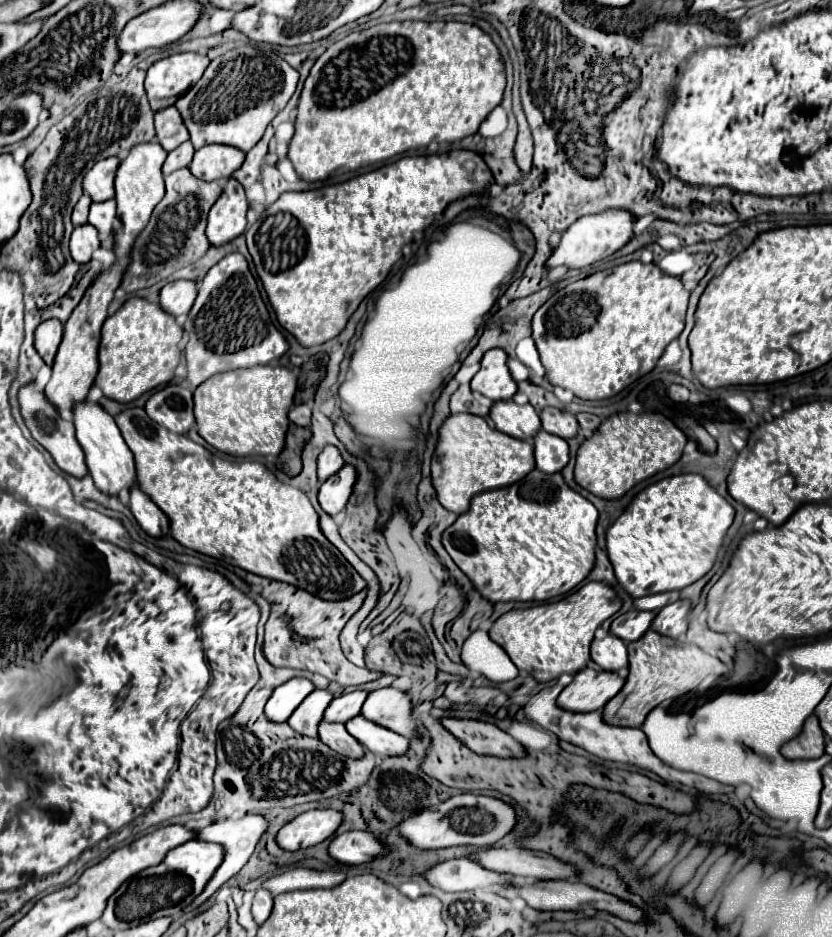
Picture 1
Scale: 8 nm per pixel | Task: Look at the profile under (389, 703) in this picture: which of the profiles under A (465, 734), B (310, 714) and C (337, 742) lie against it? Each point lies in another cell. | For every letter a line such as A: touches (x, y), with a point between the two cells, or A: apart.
A: apart
B: apart
C: apart

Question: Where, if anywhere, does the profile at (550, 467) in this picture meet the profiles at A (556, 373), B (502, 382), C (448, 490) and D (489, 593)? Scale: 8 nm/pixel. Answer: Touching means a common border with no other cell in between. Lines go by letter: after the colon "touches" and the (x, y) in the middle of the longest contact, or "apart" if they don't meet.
A: apart
B: apart
C: touches (534, 455)
D: touches (547, 473)

